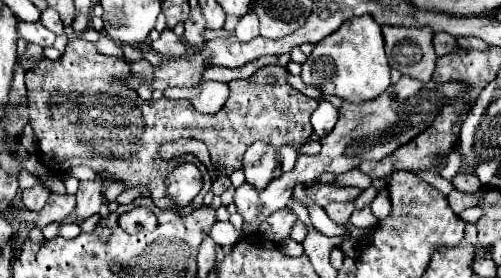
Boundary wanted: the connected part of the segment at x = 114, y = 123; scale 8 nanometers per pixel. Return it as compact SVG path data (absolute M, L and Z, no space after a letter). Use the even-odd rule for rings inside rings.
M72 39L66 47L66 53L58 61L42 61L42 65L44 69L40 75L52 77L58 83L58 89L28 91L28 111L30 125L38 139L38 155L50 173L62 177L76 165L86 165L94 171L106 171L108 179L124 181L128 187L146 185L154 195L156 207L160 209L174 209L178 213L190 211L190 205L180 207L166 193L164 181L170 171L160 171L158 167L160 143L182 137L200 139L210 149L216 171L230 177L232 171L242 167L244 151L254 141L266 141L274 145L280 163L282 145L294 147L300 155L300 147L314 133L310 115L318 101L296 93L288 83L288 69L280 65L266 65L248 79L230 81L230 97L214 115L198 113L188 99L160 99L142 103L134 91L116 81L116 75L128 75L130 65L126 65L122 59L102 55L94 43L84 39ZM268 75L274 75L278 83L268 85ZM50 99L60 101L60 105L48 107Z

